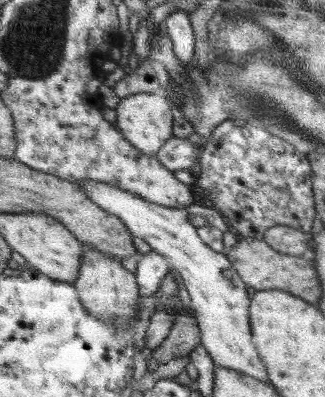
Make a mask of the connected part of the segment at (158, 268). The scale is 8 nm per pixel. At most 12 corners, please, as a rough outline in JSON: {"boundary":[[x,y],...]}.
{"boundary":[[151,250],[135,259],[133,267],[140,300],[159,290],[171,263]]}

